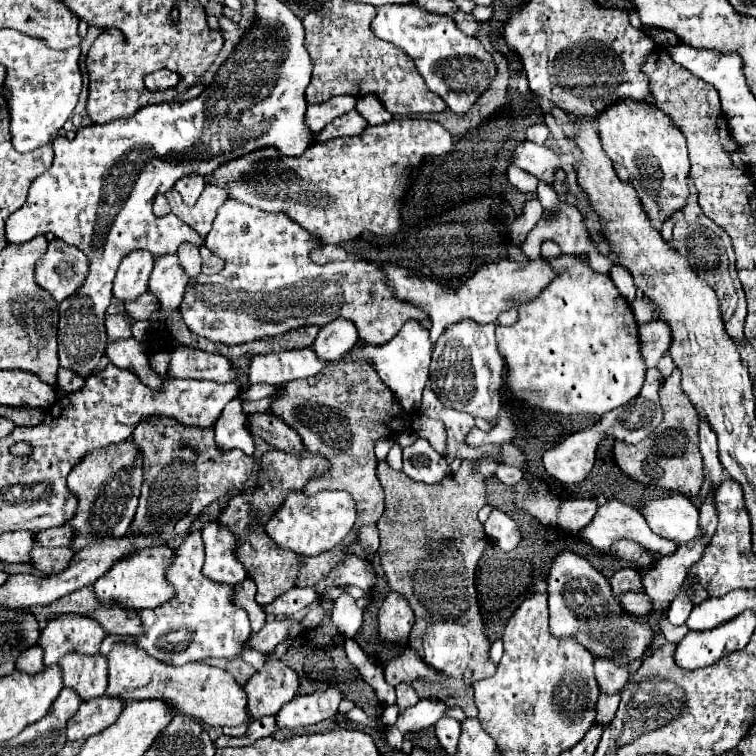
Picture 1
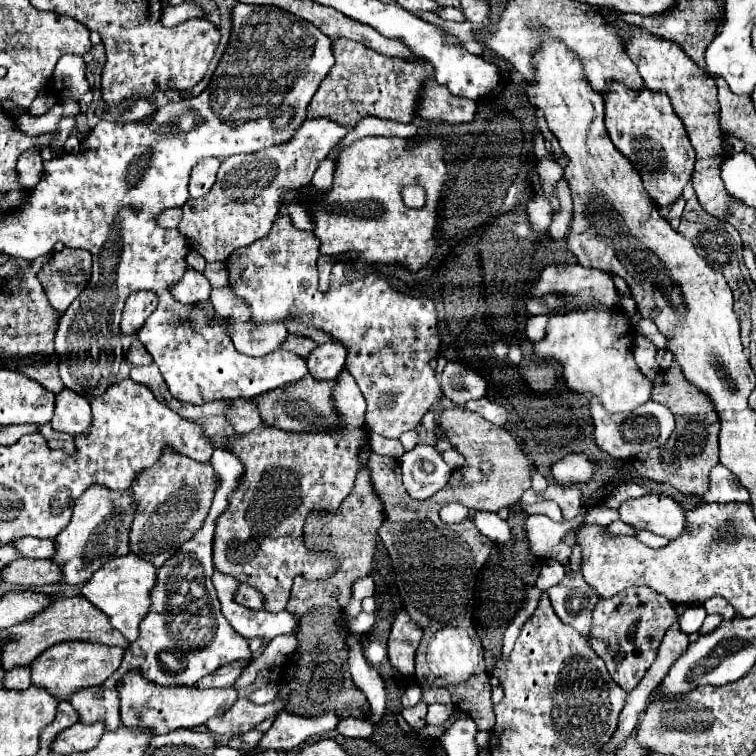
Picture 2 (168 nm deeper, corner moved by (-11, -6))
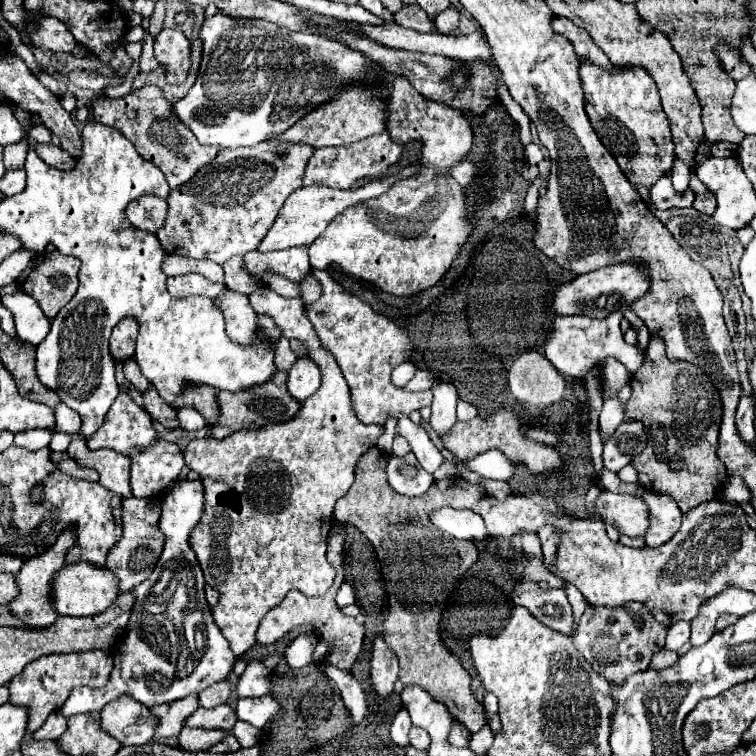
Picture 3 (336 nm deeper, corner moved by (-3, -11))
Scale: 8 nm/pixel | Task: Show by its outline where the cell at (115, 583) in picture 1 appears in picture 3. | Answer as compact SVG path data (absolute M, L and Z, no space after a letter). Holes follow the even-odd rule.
M72 563L64 567L56 577L52 585L52 599L54 607L60 615L72 615L72 617L92 617L104 613L120 595L118 579L108 571L108 567L92 567L92 563Z

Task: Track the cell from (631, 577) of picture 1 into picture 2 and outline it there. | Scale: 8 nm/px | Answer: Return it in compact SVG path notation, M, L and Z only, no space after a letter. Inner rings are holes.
M634 586L596 604L592 612L592 630L588 642L592 650L606 662L612 680L622 690L632 692L656 660L658 646L674 622L676 610L662 594L656 594L648 586Z

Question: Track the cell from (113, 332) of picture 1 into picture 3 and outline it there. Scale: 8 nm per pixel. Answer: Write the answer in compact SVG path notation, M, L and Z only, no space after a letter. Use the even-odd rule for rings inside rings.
M126 359L126 361L124 361L124 377L126 377L138 391L148 389L148 385L150 385L148 379L144 379L144 375L142 375L136 359Z

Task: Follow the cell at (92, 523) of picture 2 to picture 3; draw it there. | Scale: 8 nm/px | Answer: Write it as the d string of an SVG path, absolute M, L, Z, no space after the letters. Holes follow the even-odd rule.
M66 527L62 533L60 533L60 539L56 539L56 543L36 555L36 557L30 557L24 567L20 569L20 573L16 575L16 581L18 581L18 587L20 587L20 595L10 603L10 611L24 619L24 623L28 627L48 627L56 621L56 613L52 611L52 575L56 575L56 571L60 571L60 567L66 567L68 561L66 561L66 555L68 555L68 547L72 547L72 543L76 543L76 527Z

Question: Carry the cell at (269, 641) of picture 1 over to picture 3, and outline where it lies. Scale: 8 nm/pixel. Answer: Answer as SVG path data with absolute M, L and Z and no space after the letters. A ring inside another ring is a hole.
M188 695L188 699L178 699L176 703L164 703L160 707L152 707L152 713L160 717L156 737L158 739L168 739L176 737L182 731L184 719L196 711L198 707L198 695Z

